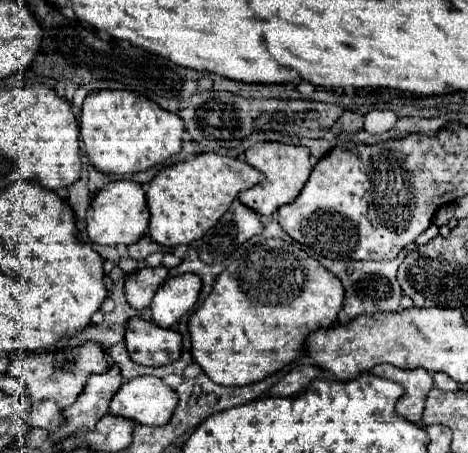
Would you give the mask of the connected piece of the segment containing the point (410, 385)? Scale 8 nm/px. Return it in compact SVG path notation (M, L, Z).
M382 364L376 366L372 370L376 376L388 378L396 384L400 384L406 392L404 396L396 402L396 412L414 422L420 424L422 422L422 410L424 410L424 400L428 396L428 392L432 390L432 374L428 374L424 368L414 368L414 370L402 370L396 368L392 364Z

